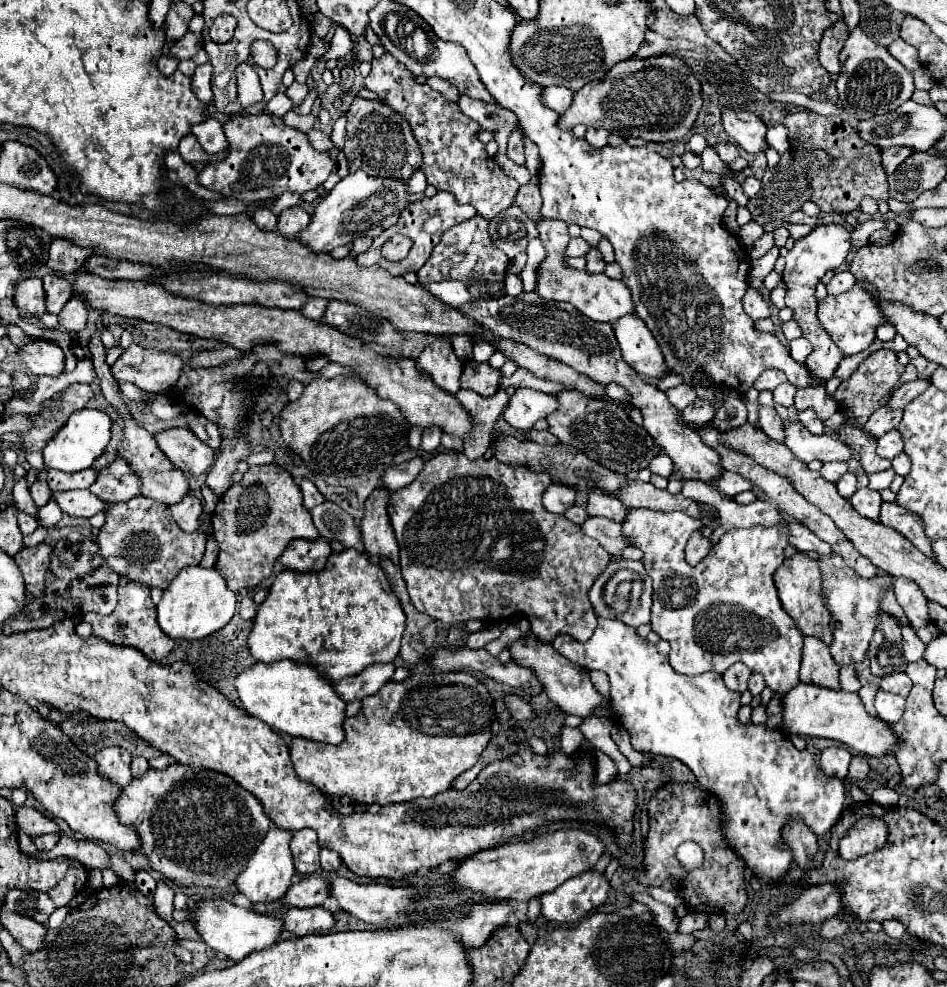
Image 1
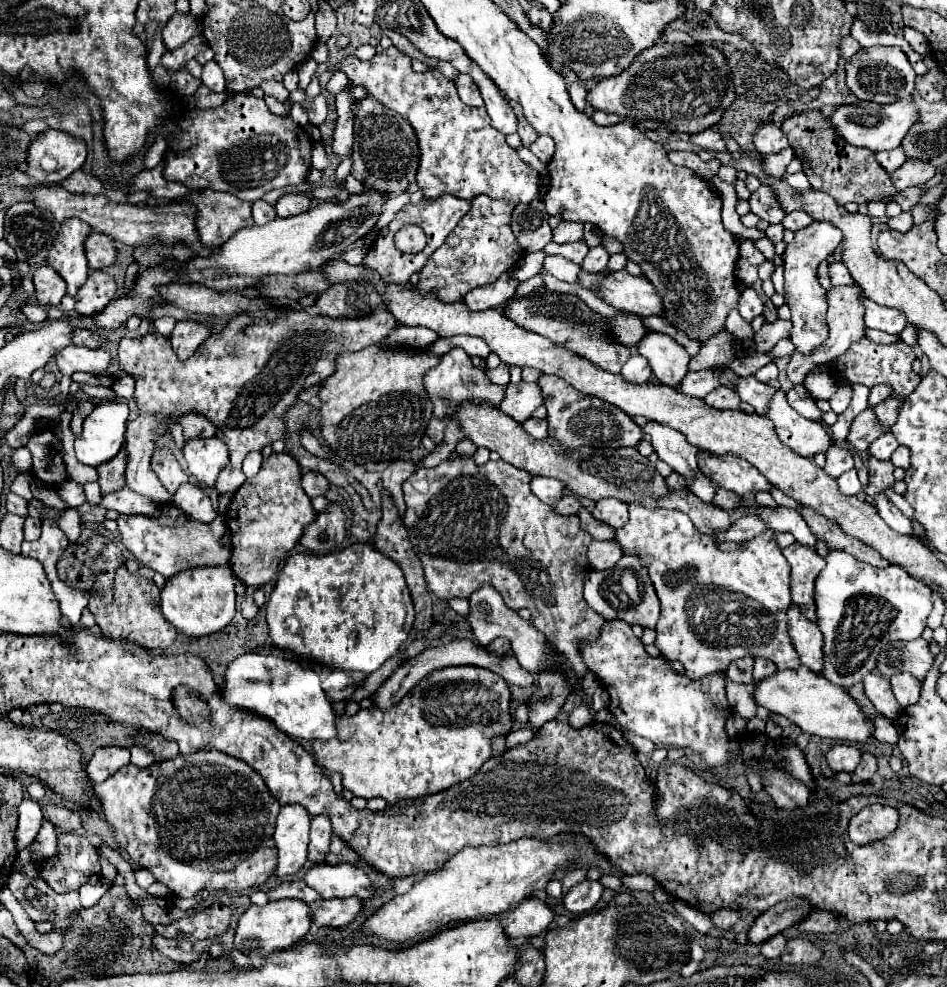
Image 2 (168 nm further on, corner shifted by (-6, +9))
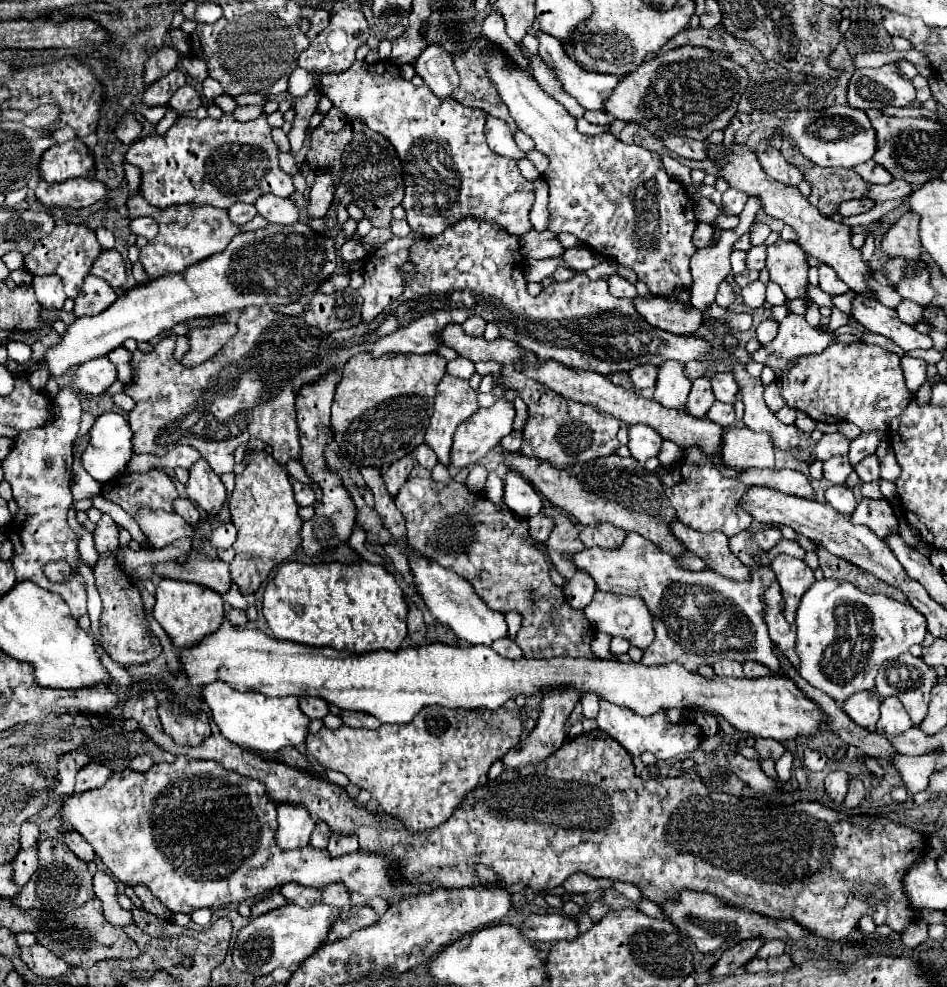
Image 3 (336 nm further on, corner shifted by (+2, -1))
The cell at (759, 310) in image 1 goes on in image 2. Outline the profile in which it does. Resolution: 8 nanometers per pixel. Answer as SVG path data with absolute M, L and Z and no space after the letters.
M746 287L746 289L742 291L738 311L740 311L740 315L742 315L746 321L752 321L754 317L762 315L762 311L764 311L764 301L762 301L760 295L756 293L756 289Z

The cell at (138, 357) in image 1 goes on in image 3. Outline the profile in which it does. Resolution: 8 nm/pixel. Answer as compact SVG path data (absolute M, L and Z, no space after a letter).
M216 323L212 327L196 327L188 333L190 351L182 359L182 365L200 365L202 361L214 357L218 349L226 345L230 337L238 331L236 323Z

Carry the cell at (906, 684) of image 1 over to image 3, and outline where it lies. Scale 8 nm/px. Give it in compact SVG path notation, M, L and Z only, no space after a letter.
M886 697L880 705L880 719L876 723L876 733L880 735L898 735L912 727L912 721L904 709L904 705L898 701L898 697Z

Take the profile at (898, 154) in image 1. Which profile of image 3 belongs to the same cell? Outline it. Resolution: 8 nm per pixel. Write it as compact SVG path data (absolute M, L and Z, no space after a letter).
M866 161L862 165L856 165L854 171L860 177L864 177L866 183L890 183L892 181L890 173L884 167L880 167L878 163L874 163L874 161Z

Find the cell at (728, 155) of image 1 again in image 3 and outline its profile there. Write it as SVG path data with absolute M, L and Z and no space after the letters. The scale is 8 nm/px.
M670 135L664 139L664 145L684 157L684 159L706 159L706 143L704 141L694 141L690 137L678 137L678 135Z

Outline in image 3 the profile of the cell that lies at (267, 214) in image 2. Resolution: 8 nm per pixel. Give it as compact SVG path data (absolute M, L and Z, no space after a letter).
M236 203L236 205L232 205L232 207L228 209L228 215L230 215L230 221L234 221L234 223L238 223L238 225L244 225L244 223L248 223L248 221L254 219L256 209L254 209L254 205Z

